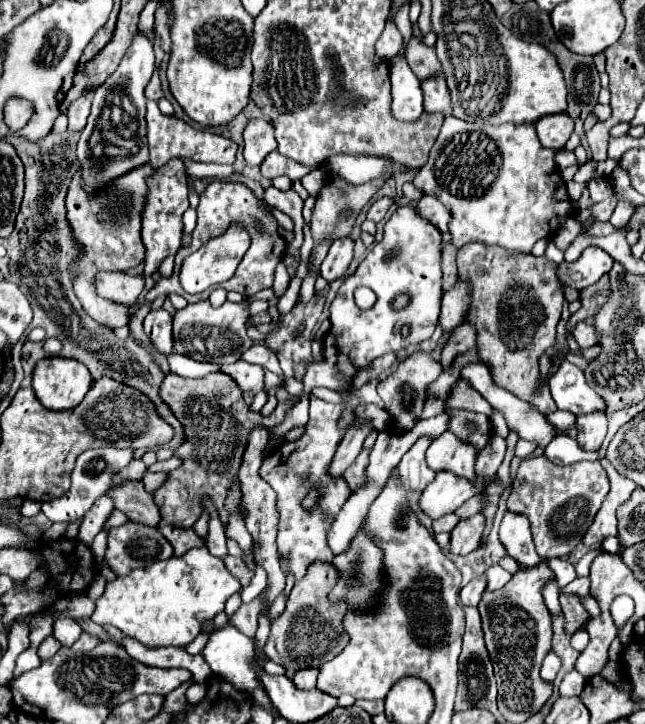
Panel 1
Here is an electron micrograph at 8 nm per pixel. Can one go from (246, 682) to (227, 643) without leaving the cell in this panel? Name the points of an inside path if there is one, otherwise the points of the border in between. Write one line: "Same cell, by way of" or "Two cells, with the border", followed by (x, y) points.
Same cell, by way of (232, 663)

